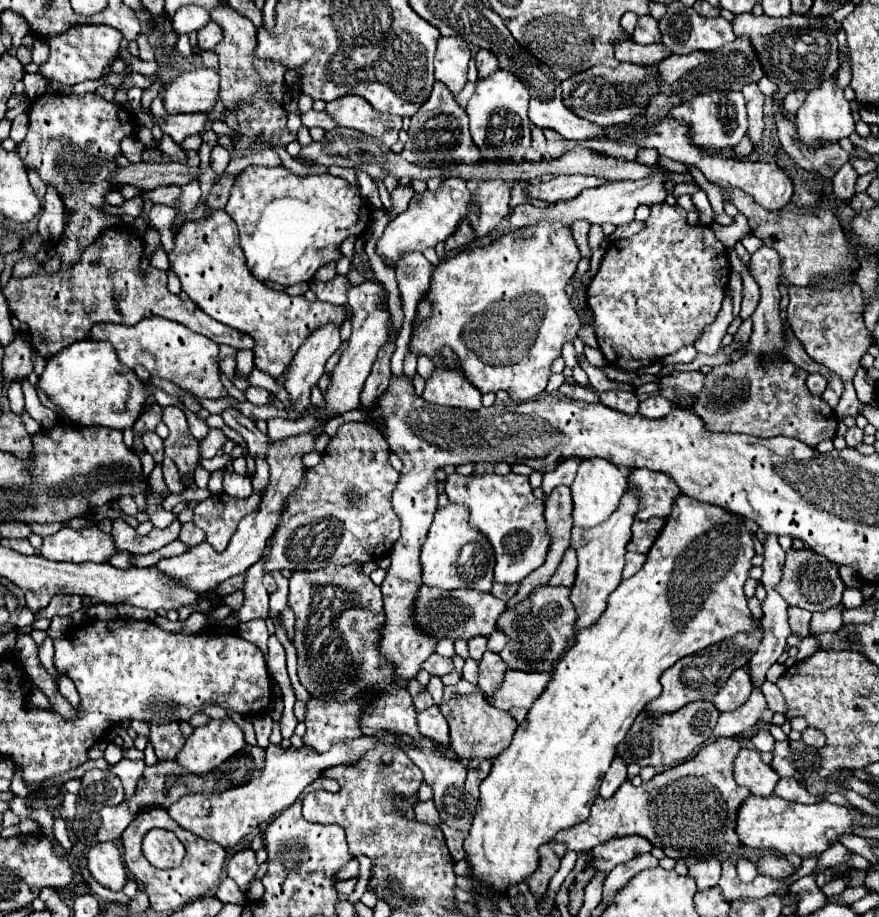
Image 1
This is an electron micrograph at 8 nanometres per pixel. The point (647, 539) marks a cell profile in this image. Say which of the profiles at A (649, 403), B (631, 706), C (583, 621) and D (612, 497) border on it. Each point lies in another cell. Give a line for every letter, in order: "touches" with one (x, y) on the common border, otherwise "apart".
A: apart
B: touches (657, 536)
C: touches (631, 536)
D: apart

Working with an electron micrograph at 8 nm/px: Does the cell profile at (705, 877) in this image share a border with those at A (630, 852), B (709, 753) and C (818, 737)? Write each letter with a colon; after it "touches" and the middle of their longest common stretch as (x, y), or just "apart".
A: apart
B: touches (708, 857)
C: apart

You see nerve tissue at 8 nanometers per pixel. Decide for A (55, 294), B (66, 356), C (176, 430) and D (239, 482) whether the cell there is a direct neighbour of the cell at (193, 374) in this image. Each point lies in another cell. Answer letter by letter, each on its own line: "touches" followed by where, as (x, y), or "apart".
A: touches (158, 317)
B: touches (114, 351)
C: apart
D: apart

